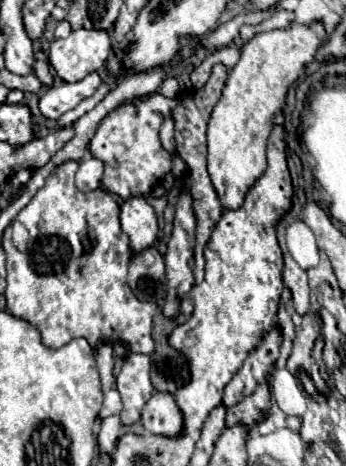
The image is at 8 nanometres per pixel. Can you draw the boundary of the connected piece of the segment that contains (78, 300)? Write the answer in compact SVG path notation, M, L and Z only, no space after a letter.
M74 160L62 162L56 166L46 184L32 196L32 200L20 210L16 216L30 232L30 242L26 252L6 250L6 300L8 312L20 316L42 332L42 340L50 348L60 348L74 338L84 336L90 346L96 346L98 340L104 342L122 342L130 344L132 352L152 354L154 340L150 336L152 316L156 312L156 304L140 302L128 288L128 264L132 258L128 236L120 228L120 206L118 202L102 188L92 192L80 192L74 186L74 174L78 164Z

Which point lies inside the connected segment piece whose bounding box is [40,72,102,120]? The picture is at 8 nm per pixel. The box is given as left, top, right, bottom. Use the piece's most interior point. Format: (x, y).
(53, 103)

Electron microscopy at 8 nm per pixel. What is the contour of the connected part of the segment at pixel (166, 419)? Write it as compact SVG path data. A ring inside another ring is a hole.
M168 392L154 394L142 410L142 424L152 434L176 438L176 434L180 434L180 426L184 426L184 418L176 406L174 396Z

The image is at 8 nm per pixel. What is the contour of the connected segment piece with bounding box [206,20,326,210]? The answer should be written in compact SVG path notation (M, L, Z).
M312 20L308 24L292 22L288 28L260 32L242 44L240 60L230 70L206 130L208 172L224 208L240 208L250 186L264 174L266 142L276 118L282 118L288 88L304 74L306 64L314 60L324 38L324 24Z

